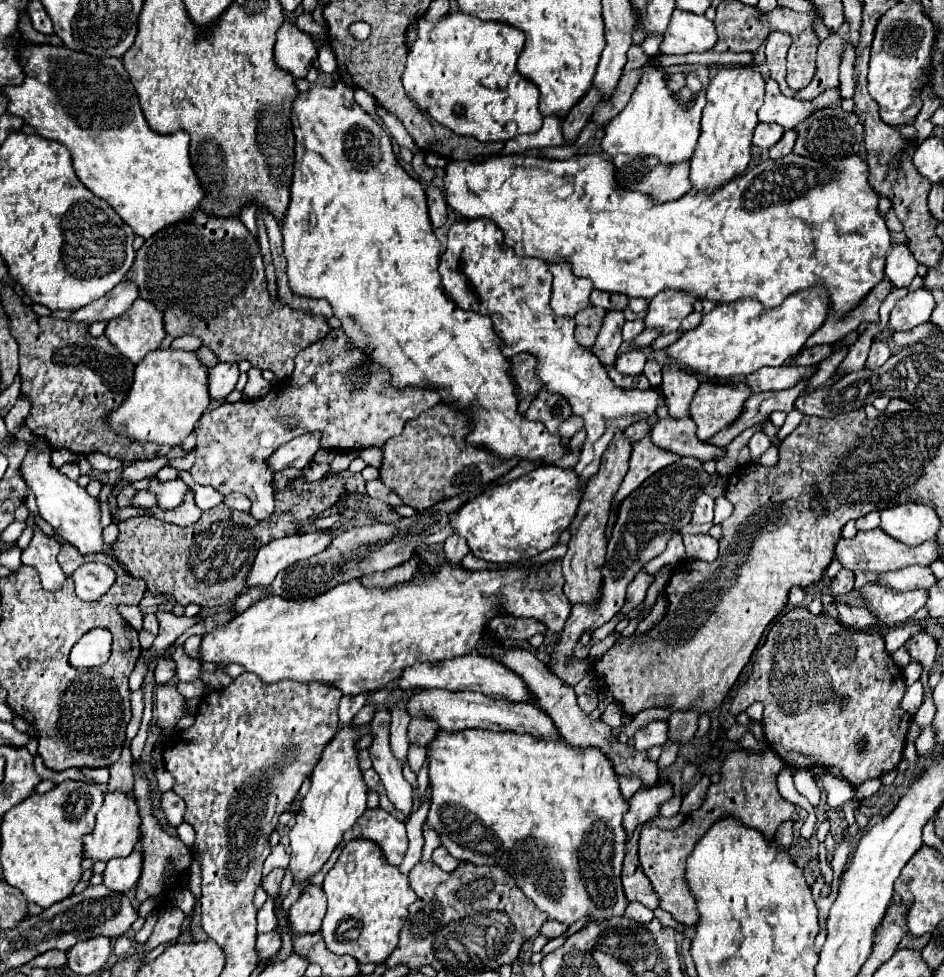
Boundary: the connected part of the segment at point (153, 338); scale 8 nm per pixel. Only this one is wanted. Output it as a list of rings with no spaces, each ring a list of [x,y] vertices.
[[[142,298],[134,300],[130,310],[120,318],[110,320],[104,334],[132,364],[138,364],[148,352],[158,350],[166,336],[162,314]]]

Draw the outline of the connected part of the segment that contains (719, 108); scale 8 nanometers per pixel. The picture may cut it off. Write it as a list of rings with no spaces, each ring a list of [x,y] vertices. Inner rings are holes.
[[[726,68],[720,70],[708,86],[702,112],[702,134],[690,160],[690,182],[696,192],[714,192],[740,176],[750,162],[752,134],[758,124],[758,108],[764,100],[764,80],[758,70]]]

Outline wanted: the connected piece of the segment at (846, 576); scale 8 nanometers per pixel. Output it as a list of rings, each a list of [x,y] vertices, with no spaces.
[[[842,568],[836,574],[836,578],[832,578],[830,590],[832,590],[832,594],[850,594],[854,590],[854,572]]]

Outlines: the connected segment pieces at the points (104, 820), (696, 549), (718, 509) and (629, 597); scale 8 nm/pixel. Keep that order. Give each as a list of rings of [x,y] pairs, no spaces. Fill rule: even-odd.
[[[106,792],[104,806],[96,814],[96,828],[94,832],[84,836],[84,858],[90,858],[94,862],[102,860],[108,862],[110,858],[124,858],[128,856],[140,836],[140,816],[132,794],[122,792]]]
[[[696,534],[684,536],[685,552],[688,560],[706,560],[712,562],[716,558],[716,538],[712,538],[710,534]]]
[[[724,496],[716,498],[716,506],[714,506],[714,524],[720,524],[722,520],[726,520],[726,518],[732,514],[732,510],[734,510],[734,506],[732,506]]]
[[[642,570],[642,572],[638,572],[638,576],[634,576],[632,584],[630,584],[630,586],[628,586],[628,590],[626,590],[626,602],[624,602],[624,606],[622,606],[622,610],[620,610],[618,614],[628,616],[628,612],[630,612],[630,610],[634,610],[634,608],[644,600],[646,590],[648,590],[648,586],[650,586],[652,578],[654,578],[654,576],[646,574],[644,570]]]

